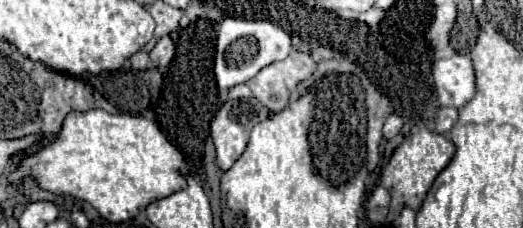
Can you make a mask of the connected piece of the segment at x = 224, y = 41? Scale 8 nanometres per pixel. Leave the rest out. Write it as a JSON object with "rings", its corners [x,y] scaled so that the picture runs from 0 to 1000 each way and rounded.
{"rings":[[[432,79],[417,132],[413,193],[413,263],[409,325],[421,386],[444,386],[451,368],[474,360],[486,342],[505,289],[543,263],[558,219],[558,175],[547,132],[520,105],[516,88],[463,88],[463,79]]]}

